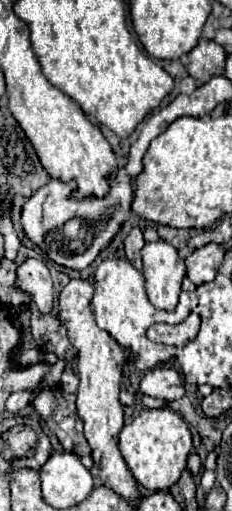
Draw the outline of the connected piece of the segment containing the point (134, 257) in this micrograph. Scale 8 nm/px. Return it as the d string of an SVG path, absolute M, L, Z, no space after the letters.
M133 228L129 232L129 236L125 238L125 254L127 254L127 260L131 262L133 268L141 270L141 248L143 248L145 240L143 240L143 234L139 228Z

